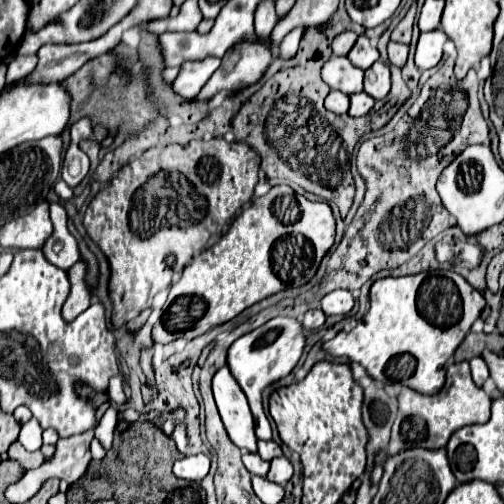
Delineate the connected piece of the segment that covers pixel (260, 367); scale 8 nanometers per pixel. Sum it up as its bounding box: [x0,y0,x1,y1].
[227,317,313,441]

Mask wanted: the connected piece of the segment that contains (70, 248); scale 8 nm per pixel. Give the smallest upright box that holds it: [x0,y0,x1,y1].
[42,226,81,271]

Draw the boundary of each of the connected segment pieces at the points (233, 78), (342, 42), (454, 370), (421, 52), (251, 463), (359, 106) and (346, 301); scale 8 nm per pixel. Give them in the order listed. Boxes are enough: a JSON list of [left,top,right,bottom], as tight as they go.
[[195,39,273,101],[333,31,359,55],[387,363,491,453],[415,29,447,71],[243,453,269,477],[349,93,375,117],[321,289,353,317]]

